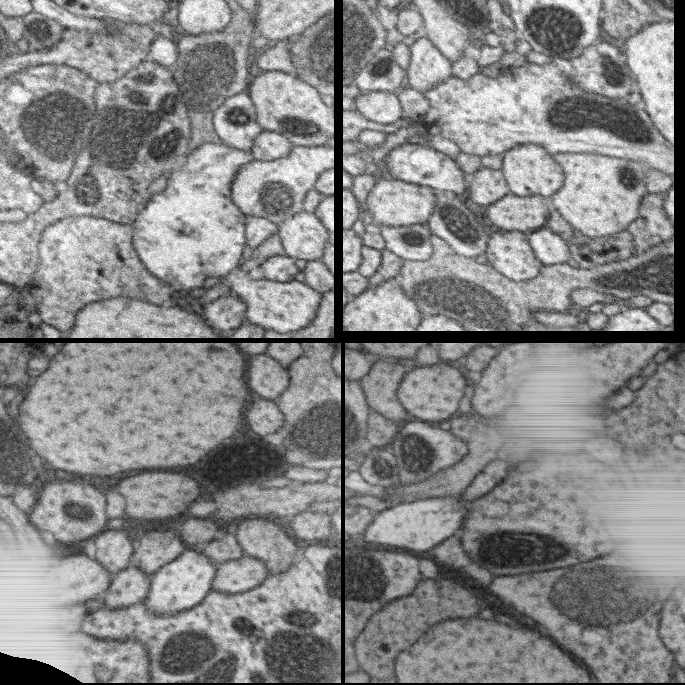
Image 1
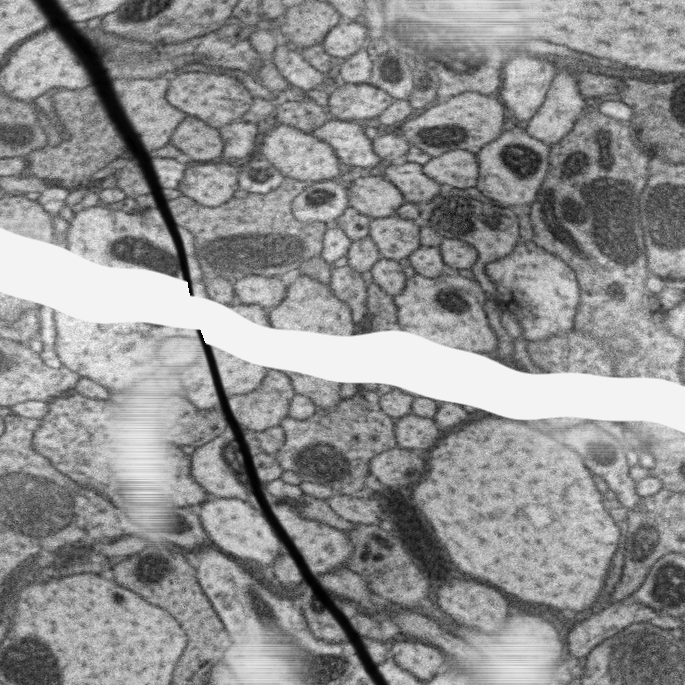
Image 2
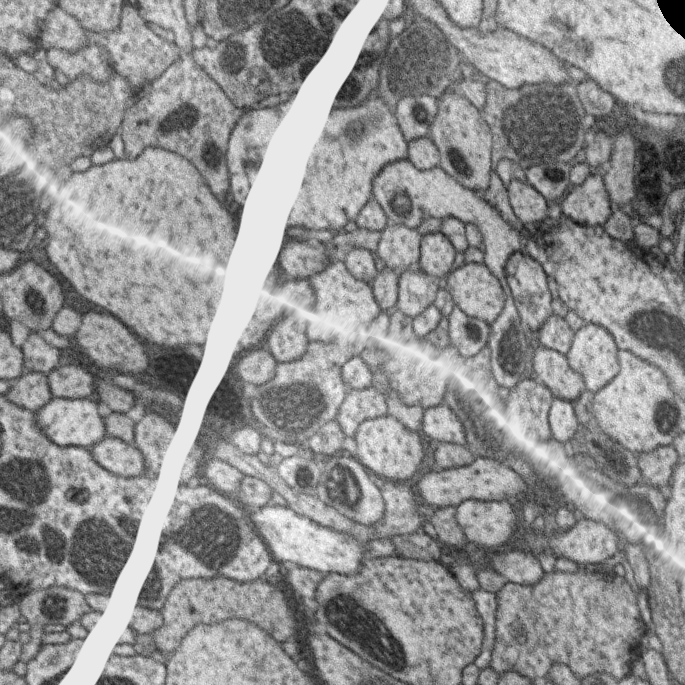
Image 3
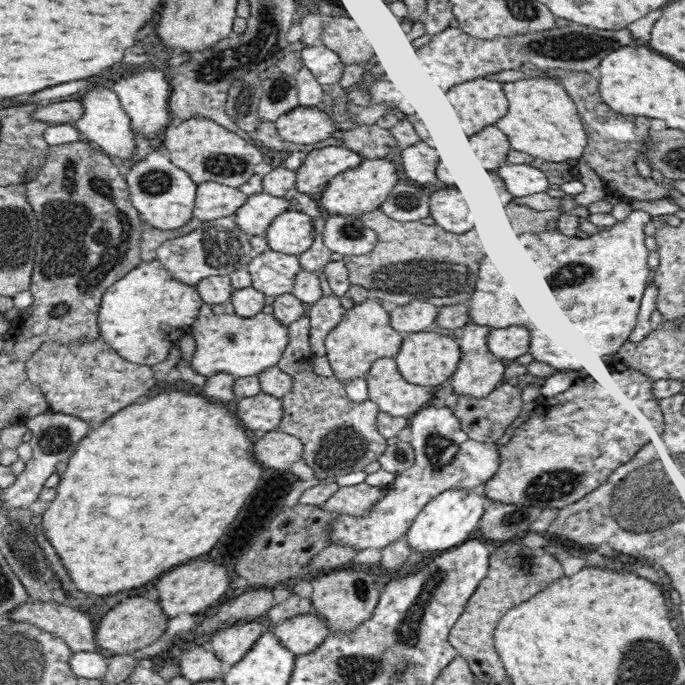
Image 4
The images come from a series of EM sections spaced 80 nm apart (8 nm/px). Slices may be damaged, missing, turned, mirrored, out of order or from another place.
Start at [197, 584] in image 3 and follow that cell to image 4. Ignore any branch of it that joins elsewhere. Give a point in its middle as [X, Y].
[515, 574]

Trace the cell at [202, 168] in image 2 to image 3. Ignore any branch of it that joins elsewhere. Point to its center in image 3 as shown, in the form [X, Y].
[529, 404]

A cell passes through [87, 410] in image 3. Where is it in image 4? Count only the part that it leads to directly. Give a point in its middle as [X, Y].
[261, 677]

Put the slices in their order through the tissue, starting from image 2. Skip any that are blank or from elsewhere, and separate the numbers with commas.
2, 4, 1, 3

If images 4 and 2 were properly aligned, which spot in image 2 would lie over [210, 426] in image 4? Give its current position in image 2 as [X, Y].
[458, 444]

